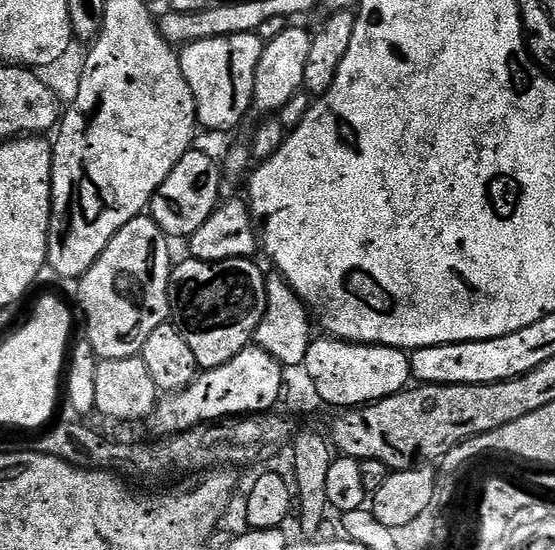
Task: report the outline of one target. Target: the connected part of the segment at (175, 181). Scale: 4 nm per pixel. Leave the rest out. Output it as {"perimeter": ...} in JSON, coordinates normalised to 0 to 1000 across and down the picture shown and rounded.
{"perimeter":[[[342,273],[323,287],[315,309],[301,316],[301,331],[286,338],[286,345],[276,356],[265,380],[267,391],[276,395],[281,407],[306,433],[337,433],[380,396],[380,389],[389,382],[395,365],[400,362],[398,320],[402,305],[393,293],[382,291],[373,280]]]}

